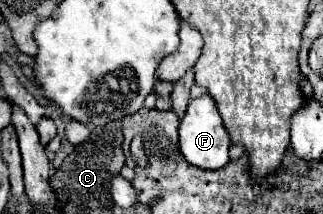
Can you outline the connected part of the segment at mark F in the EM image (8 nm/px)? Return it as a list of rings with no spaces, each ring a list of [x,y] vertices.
[[[205,93],[205,95],[193,99],[179,125],[179,147],[181,147],[183,157],[199,169],[221,169],[231,161],[229,145],[231,145],[231,137],[229,137],[227,129],[223,127],[223,121],[221,121],[221,115],[217,111],[213,97],[209,93]]]

